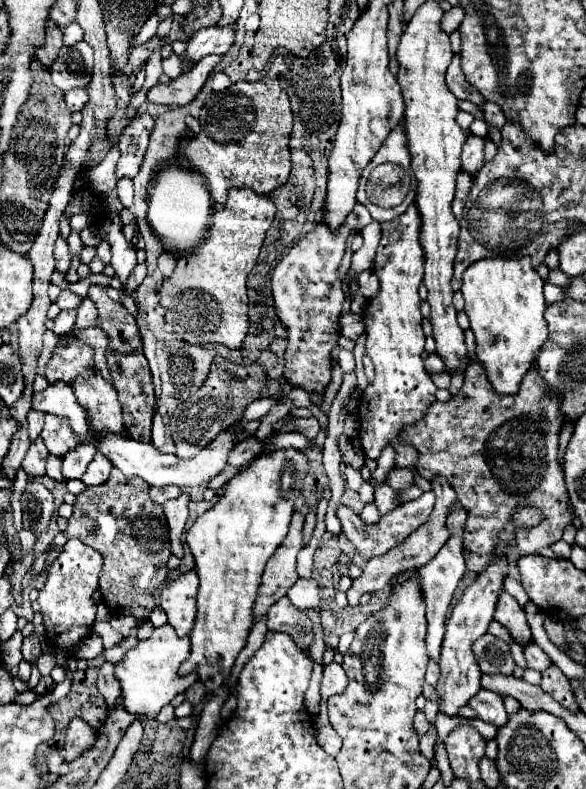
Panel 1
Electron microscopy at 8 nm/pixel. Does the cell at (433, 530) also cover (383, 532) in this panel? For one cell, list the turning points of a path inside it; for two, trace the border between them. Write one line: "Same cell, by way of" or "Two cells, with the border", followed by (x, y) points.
Two cells, with the border (367, 561), (371, 558), (382, 556), (389, 550), (394, 549), (411, 532), (418, 530), (424, 523), (427, 523), (436, 502), (435, 493), (432, 490)

